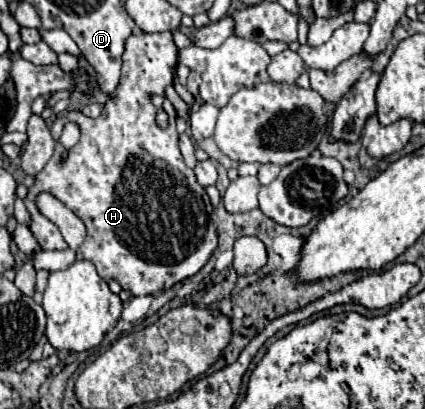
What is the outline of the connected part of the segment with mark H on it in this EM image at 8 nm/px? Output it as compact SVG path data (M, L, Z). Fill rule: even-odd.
M133 33L125 41L123 53L123 67L121 67L121 81L117 89L109 95L103 111L97 119L83 115L81 111L67 111L57 115L55 123L51 125L51 135L59 141L61 129L65 123L75 121L81 127L81 139L71 149L65 149L61 143L55 145L55 153L45 165L45 169L37 175L35 185L29 189L25 197L25 205L31 213L31 233L35 235L37 243L45 251L53 249L67 249L67 243L55 223L51 223L39 209L37 209L37 195L51 193L57 197L65 207L69 207L87 227L87 237L83 245L77 249L77 259L87 259L97 267L97 273L109 281L117 279L119 285L133 293L133 295L153 295L157 291L169 289L175 283L195 275L211 257L217 247L217 231L211 221L211 201L205 189L197 183L193 169L183 163L183 157L177 147L179 133L175 129L175 109L169 99L163 101L163 109L169 115L167 127L159 127L155 123L157 107L149 101L151 93L165 97L165 87L173 83L175 67L177 67L177 45L173 43L173 33Z

